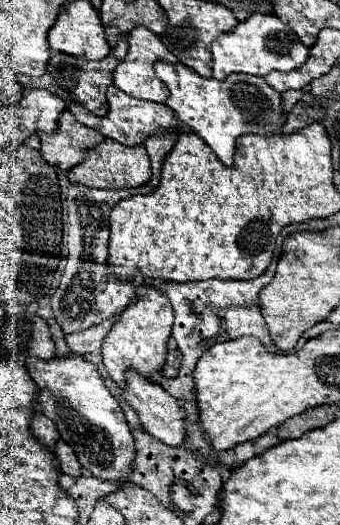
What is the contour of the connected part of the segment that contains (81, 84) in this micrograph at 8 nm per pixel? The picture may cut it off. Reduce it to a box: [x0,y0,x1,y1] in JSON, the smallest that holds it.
[18,34,128,116]

